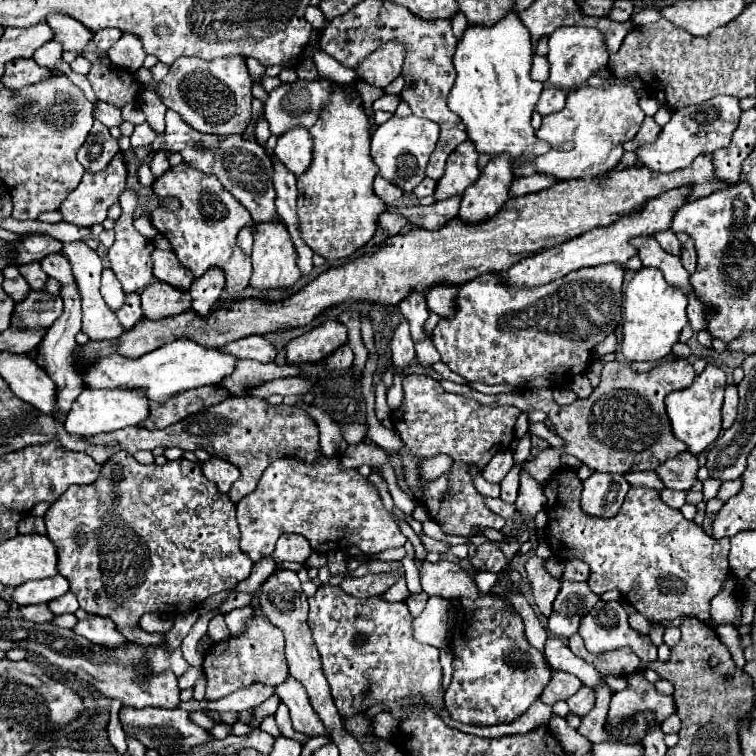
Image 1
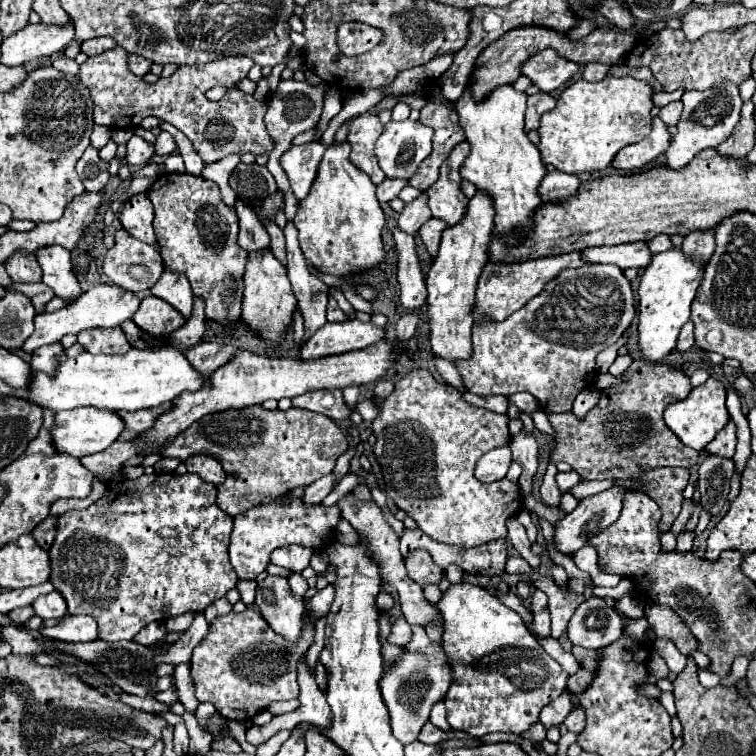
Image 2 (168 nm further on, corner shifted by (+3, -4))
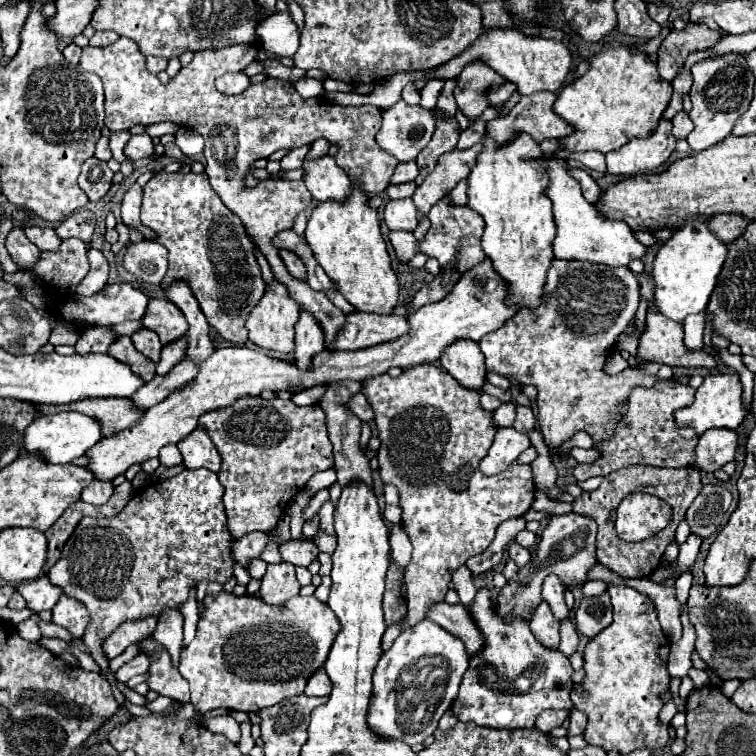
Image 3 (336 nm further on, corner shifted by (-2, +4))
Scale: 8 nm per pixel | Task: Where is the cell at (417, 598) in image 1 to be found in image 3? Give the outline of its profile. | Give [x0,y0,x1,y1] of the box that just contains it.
[370,619,468,745]

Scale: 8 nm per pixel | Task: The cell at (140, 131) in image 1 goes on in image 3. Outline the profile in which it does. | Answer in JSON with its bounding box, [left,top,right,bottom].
[124,135,154,159]

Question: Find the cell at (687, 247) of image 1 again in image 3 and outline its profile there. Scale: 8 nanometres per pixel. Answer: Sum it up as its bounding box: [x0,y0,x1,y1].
[708,215,750,243]

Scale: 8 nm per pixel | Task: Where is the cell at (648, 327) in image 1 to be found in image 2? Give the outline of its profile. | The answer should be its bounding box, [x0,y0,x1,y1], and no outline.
[639,249,703,361]

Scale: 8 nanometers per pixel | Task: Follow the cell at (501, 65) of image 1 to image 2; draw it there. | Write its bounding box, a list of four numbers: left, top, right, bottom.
[457,85,547,245]

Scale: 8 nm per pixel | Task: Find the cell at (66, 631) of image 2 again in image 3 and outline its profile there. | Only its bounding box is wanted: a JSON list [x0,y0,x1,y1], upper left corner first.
[52,595,88,639]

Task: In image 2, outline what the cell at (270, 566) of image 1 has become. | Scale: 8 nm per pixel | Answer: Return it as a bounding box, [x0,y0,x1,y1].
[237,581,257,605]

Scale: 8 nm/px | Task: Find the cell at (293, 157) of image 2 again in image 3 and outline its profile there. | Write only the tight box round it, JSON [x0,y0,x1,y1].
[302,155,350,201]

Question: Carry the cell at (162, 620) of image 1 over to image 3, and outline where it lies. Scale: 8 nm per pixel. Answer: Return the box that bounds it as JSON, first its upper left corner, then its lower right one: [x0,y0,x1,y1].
[104,617,156,659]

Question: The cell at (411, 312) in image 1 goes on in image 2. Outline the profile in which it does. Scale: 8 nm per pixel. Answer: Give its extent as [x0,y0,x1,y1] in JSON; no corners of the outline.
[391,227,427,311]

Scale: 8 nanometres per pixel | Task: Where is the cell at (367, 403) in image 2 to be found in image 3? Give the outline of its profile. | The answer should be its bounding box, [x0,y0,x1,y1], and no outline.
[348,393,374,421]

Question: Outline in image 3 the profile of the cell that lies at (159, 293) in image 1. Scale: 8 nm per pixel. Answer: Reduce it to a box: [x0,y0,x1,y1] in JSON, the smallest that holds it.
[140,299,188,345]

